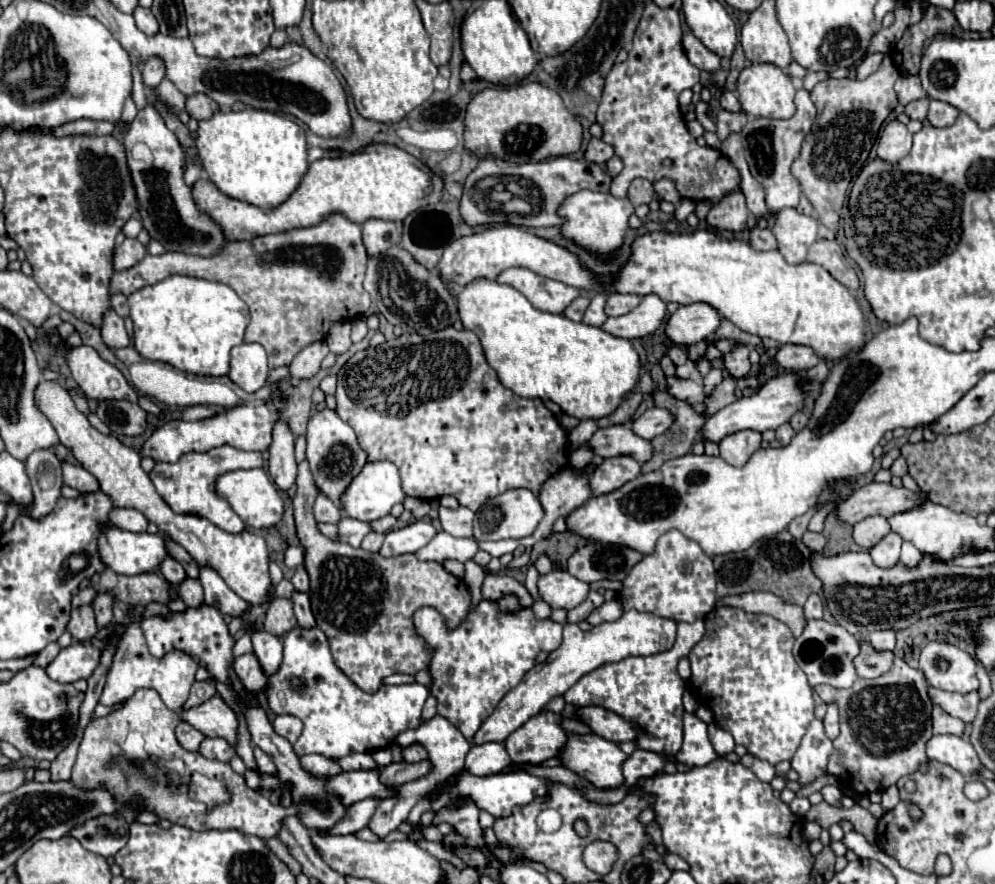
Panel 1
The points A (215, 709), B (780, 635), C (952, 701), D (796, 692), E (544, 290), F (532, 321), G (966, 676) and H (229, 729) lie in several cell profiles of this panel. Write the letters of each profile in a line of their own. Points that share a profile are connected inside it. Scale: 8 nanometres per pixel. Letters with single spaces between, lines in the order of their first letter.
A H
B D
C
E
F
G

